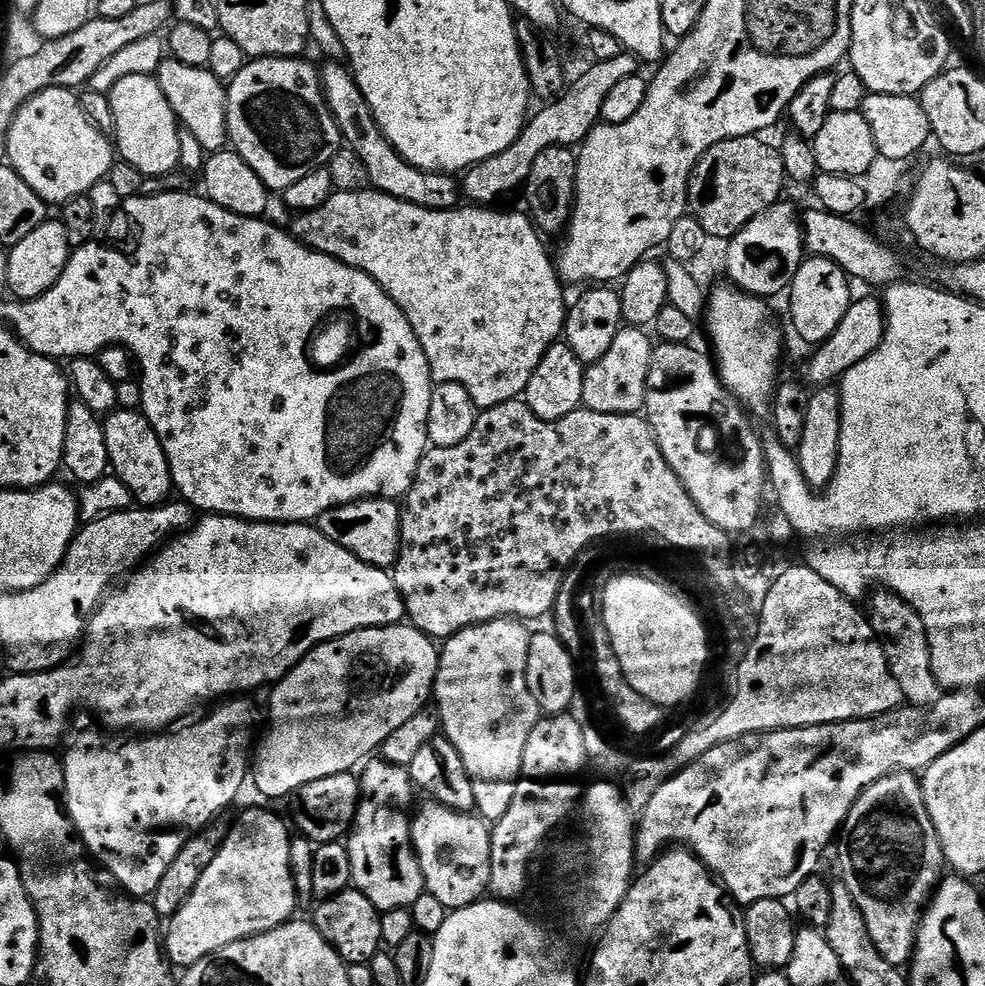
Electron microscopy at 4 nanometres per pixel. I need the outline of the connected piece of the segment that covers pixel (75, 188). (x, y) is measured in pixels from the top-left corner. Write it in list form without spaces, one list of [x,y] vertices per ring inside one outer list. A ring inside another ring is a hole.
[[[47,88],[27,100],[13,118],[6,160],[45,204],[62,206],[70,198],[89,195],[95,184],[107,181],[114,163],[114,144],[86,118],[73,89]]]

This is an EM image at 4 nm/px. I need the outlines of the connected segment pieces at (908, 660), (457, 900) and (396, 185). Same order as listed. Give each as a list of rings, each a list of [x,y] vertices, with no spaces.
[[[873,591],[867,597],[869,600],[866,615],[872,621],[872,629],[875,630],[877,636],[882,638],[886,662],[890,666],[898,686],[902,686],[905,701],[909,705],[927,709],[939,702],[942,685],[936,680],[936,673],[932,670],[932,655],[926,626],[920,615],[914,610],[914,606],[907,604],[897,592],[883,591],[876,593]]]
[[[437,802],[426,803],[415,809],[412,818],[412,844],[416,847],[426,891],[449,910],[465,908],[485,899],[490,882],[492,834],[489,825],[471,811]]]
[[[328,60],[325,65],[325,68],[319,69],[320,85],[324,88],[324,100],[328,103],[330,114],[336,118],[336,125],[340,127],[343,143],[352,148],[354,154],[358,154],[358,158],[362,158],[362,163],[366,165],[366,174],[370,174],[371,187],[375,191],[385,192],[394,198],[417,204],[423,208],[443,210],[457,207],[457,181],[455,184],[452,181],[455,179],[451,175],[443,172],[427,172],[421,168],[415,168],[413,164],[402,159],[396,147],[386,139],[376,124],[374,114],[362,90],[356,85],[351,71],[338,60]]]

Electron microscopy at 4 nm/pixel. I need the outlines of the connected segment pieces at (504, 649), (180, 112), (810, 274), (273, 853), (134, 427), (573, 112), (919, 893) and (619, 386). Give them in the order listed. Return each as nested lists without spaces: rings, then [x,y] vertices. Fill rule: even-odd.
[[[519,618],[490,620],[485,624],[474,624],[469,628],[463,628],[458,634],[454,634],[443,641],[442,647],[439,649],[440,665],[438,666],[436,687],[434,689],[434,708],[440,717],[440,726],[443,735],[448,736],[450,742],[454,742],[454,746],[457,747],[458,754],[462,754],[462,762],[466,765],[466,774],[470,774],[470,782],[474,782],[475,811],[488,822],[494,822],[498,818],[502,818],[502,814],[506,814],[506,810],[510,810],[510,801],[514,799],[514,790],[520,780],[522,750],[526,748],[526,738],[530,736],[532,728],[534,728],[535,724],[542,717],[538,702],[526,682],[526,658],[528,657],[528,650],[532,640],[528,628],[529,625]]]
[[[171,58],[164,59],[154,75],[160,84],[162,94],[166,94],[166,102],[170,102],[180,127],[190,130],[190,134],[198,138],[198,146],[202,146],[205,153],[225,151],[230,144],[228,93],[225,81],[220,80],[208,68],[186,66]]]
[[[809,255],[798,266],[787,289],[789,317],[795,329],[806,338],[807,342],[819,346],[826,338],[830,338],[830,334],[834,334],[834,330],[838,330],[838,322],[842,322],[846,310],[854,299],[851,286],[853,287],[850,277],[837,264],[821,256]]]
[[[252,808],[249,812],[244,812],[240,816],[240,821],[235,825],[231,825],[224,845],[218,850],[218,854],[214,858],[214,862],[210,862],[210,866],[206,866],[206,870],[202,874],[202,878],[198,878],[198,886],[194,886],[194,894],[190,894],[190,898],[182,906],[182,910],[178,910],[176,916],[171,917],[169,926],[166,928],[166,955],[177,969],[183,970],[189,968],[192,964],[197,964],[202,958],[206,958],[210,954],[214,954],[218,950],[222,950],[226,946],[230,946],[234,942],[244,940],[247,936],[257,936],[260,932],[269,932],[271,928],[277,928],[280,924],[287,924],[289,920],[297,915],[296,904],[298,905],[298,897],[296,887],[294,886],[294,878],[292,877],[292,867],[290,866],[290,846],[292,845],[292,836],[290,828],[283,824],[278,817],[272,812],[267,812],[264,808]]]
[[[117,410],[104,420],[106,450],[111,471],[128,488],[133,501],[140,506],[159,506],[173,495],[174,485],[162,442],[154,426],[143,411],[123,412]]]
[[[622,54],[613,60],[597,60],[589,63],[589,68],[569,83],[563,93],[551,102],[543,105],[541,112],[533,111],[516,139],[502,154],[494,154],[494,158],[486,158],[463,173],[462,192],[469,196],[476,206],[492,206],[503,198],[507,192],[523,189],[528,181],[530,166],[534,166],[534,158],[542,154],[542,150],[559,146],[579,146],[590,134],[590,130],[601,123],[602,102],[606,94],[618,82],[637,75],[642,68],[641,61],[631,54]],[[536,112],[536,113],[535,113]]]
[[[891,772],[882,778],[878,778],[878,782],[866,786],[866,790],[860,792],[860,796],[854,802],[850,814],[844,820],[844,826],[838,833],[838,843],[835,848],[836,856],[840,859],[839,879],[850,890],[850,894],[854,894],[854,902],[858,902],[858,910],[862,910],[862,918],[866,918],[866,930],[870,930],[870,938],[874,938],[874,946],[878,946],[878,950],[882,954],[882,958],[886,958],[886,962],[897,966],[907,965],[911,961],[912,953],[916,950],[916,930],[920,926],[920,917],[929,903],[934,889],[942,879],[940,871],[945,871],[946,868],[940,839],[934,830],[934,822],[930,822],[930,810],[926,810],[926,798],[924,797],[924,786],[921,777],[915,772]]]
[[[621,327],[618,338],[610,342],[610,350],[593,364],[587,365],[584,373],[583,407],[602,414],[630,416],[639,413],[648,393],[648,375],[654,340],[643,327]]]

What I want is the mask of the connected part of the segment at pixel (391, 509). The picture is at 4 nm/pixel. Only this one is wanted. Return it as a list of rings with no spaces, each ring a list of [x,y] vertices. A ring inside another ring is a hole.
[[[383,498],[335,504],[320,515],[318,527],[330,542],[338,542],[338,546],[350,550],[362,562],[388,570],[395,565],[396,553],[400,551],[400,509],[397,501]]]

